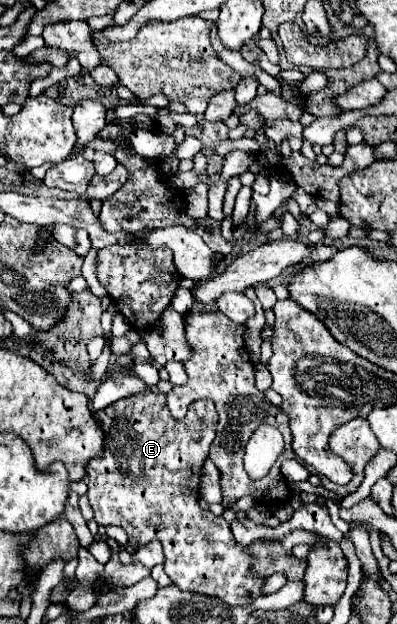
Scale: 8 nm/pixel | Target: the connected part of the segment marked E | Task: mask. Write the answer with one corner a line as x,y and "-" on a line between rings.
145,392
143,396
127,396
103,408
97,418
103,422
105,432
105,452
101,460
91,460
87,464
89,476
89,504
95,512
97,524
121,526
133,548
145,546
159,540
165,550
165,572
175,586
189,592
199,592
215,596
225,604
249,604
265,586
265,576
253,572
255,558
247,546
235,542
229,524
209,510
199,506
199,486
201,486
201,466
207,458
209,446
215,438
217,412
211,400
195,400
183,420
175,420
165,404
165,394

